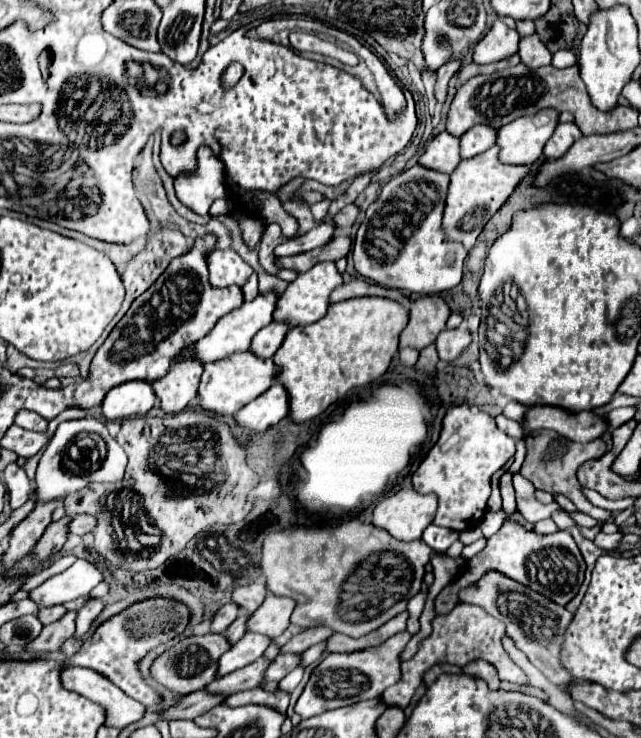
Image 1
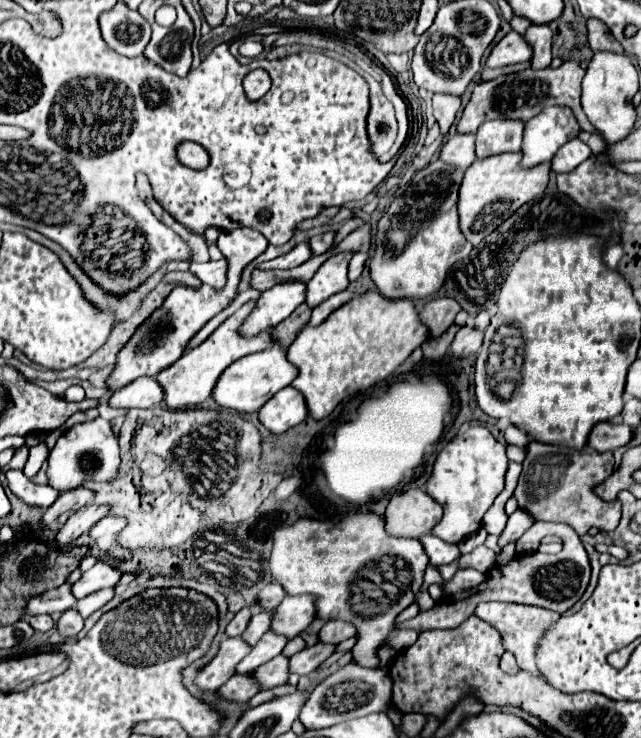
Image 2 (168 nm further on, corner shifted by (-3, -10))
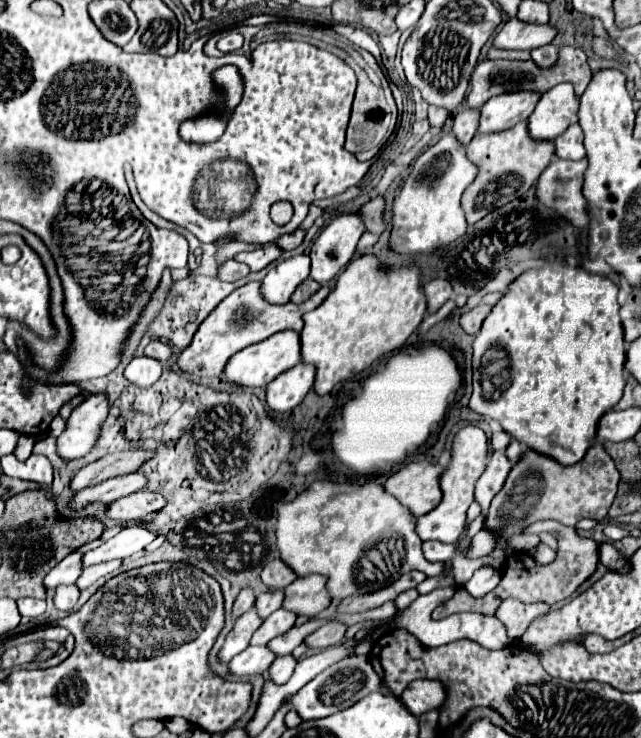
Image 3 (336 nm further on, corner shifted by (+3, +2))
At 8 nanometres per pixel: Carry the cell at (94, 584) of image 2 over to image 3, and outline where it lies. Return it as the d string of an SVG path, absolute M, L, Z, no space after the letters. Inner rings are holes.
M139 524L129 526L123 532L119 532L115 538L111 538L109 542L105 542L101 548L87 552L85 554L85 568L99 564L99 562L113 560L113 558L127 558L135 552L141 552L155 538L157 538L157 534L153 534L151 530L147 530Z

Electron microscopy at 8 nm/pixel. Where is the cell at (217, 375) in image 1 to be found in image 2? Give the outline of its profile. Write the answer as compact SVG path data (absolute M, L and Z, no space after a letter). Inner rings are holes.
M273 346L263 352L243 356L239 360L235 360L231 366L227 366L223 370L223 374L219 376L211 398L223 408L251 414L251 412L257 412L281 388L289 386L295 380L295 376L297 376L297 368L287 360L285 350Z

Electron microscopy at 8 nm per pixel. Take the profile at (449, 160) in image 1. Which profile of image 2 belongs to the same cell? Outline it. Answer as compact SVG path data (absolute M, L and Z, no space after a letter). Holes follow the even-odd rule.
M453 134L441 148L439 158L445 164L453 164L467 170L475 162L475 136L473 134Z

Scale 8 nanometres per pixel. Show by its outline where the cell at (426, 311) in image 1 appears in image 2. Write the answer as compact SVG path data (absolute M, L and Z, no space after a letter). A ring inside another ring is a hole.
M433 298L423 306L419 318L423 326L429 328L429 334L433 338L439 338L453 324L459 310L461 306L453 298Z

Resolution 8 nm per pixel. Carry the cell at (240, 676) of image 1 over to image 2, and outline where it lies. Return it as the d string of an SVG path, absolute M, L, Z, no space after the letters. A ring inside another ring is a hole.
M281 654L277 658L273 658L271 662L259 666L257 670L251 672L253 680L259 684L259 690L271 690L275 686L281 686L287 682L287 658Z

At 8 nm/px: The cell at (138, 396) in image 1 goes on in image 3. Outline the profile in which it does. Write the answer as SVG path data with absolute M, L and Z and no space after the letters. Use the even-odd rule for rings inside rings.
M135 356L125 368L125 378L141 388L143 386L147 388L149 384L159 380L161 372L163 372L163 366L159 360L153 360L149 356Z

